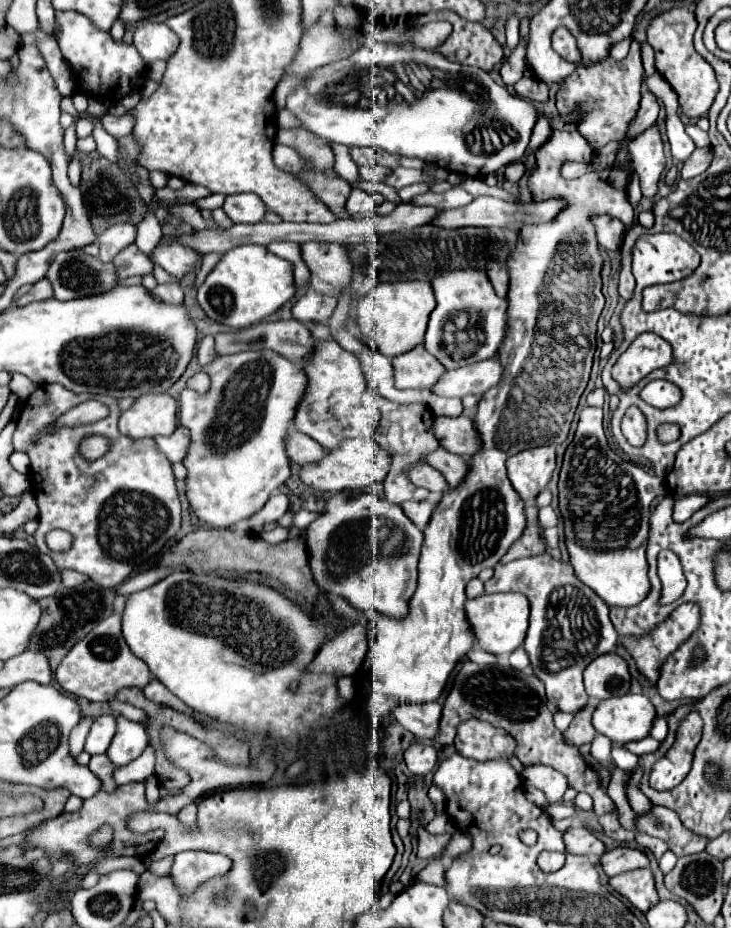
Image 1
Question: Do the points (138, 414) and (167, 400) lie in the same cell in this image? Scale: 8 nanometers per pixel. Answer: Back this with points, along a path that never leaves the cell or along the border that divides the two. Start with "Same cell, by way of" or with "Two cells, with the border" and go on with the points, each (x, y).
Same cell, by way of (152, 411)

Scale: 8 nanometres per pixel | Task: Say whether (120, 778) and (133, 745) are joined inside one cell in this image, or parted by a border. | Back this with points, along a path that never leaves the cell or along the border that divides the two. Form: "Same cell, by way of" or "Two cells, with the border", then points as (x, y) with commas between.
Two cells, with the border (116, 768), (124, 767), (137, 759), (137, 757), (140, 757), (147, 748), (147, 745), (150, 745)

